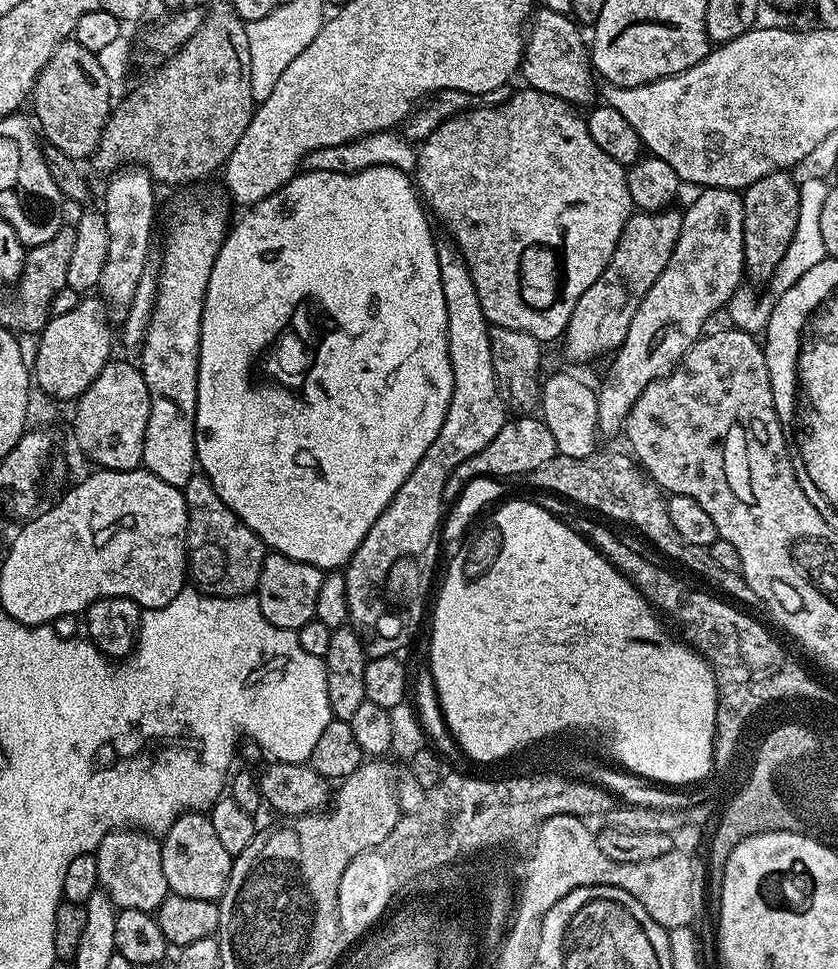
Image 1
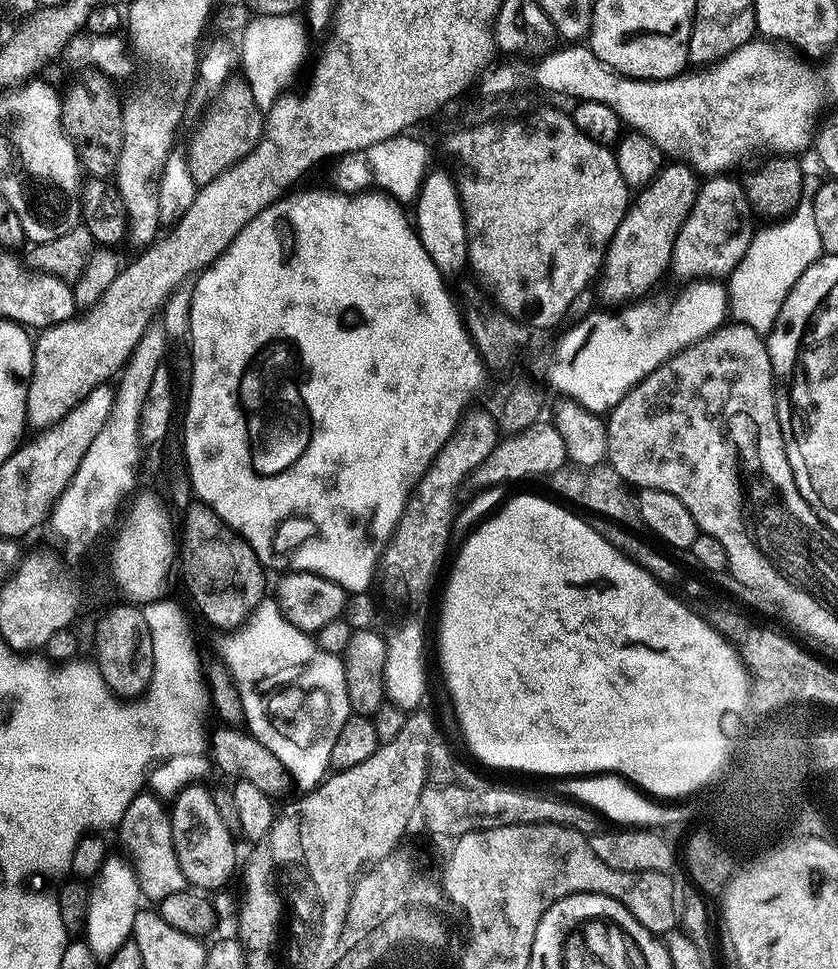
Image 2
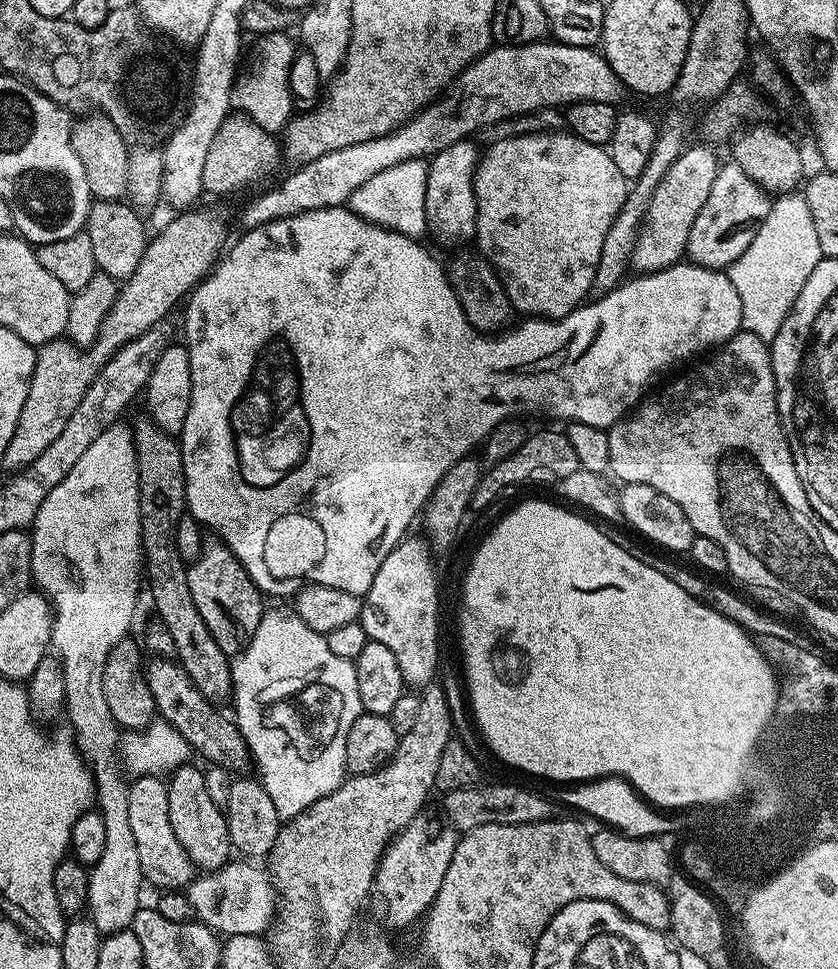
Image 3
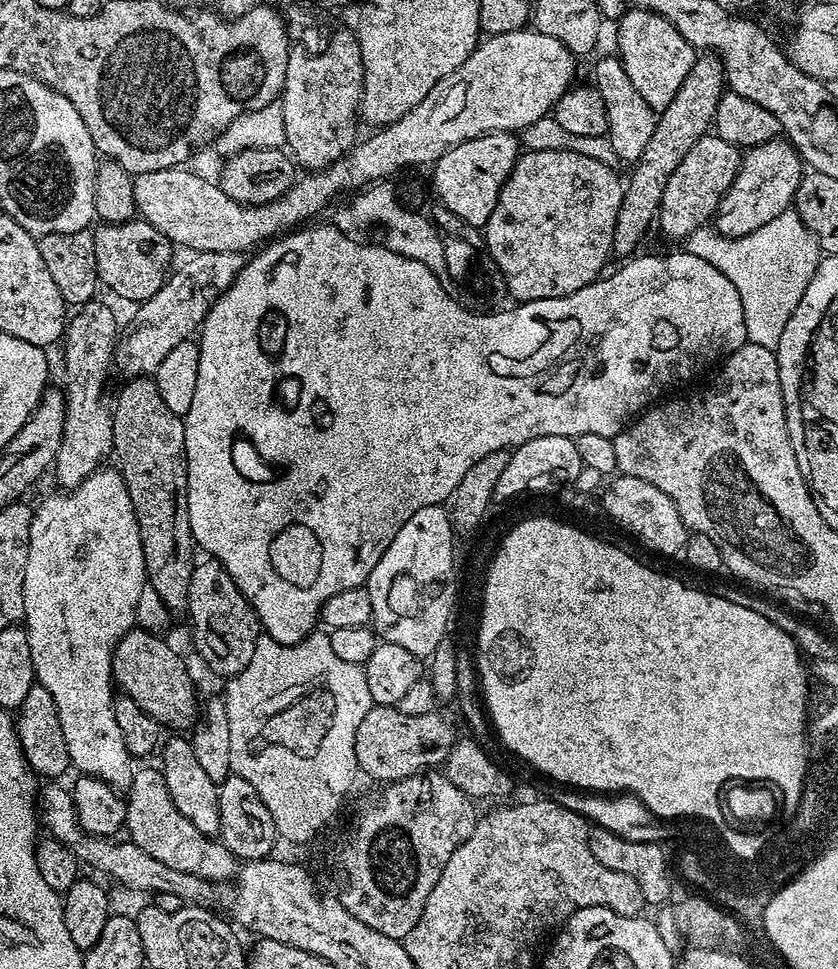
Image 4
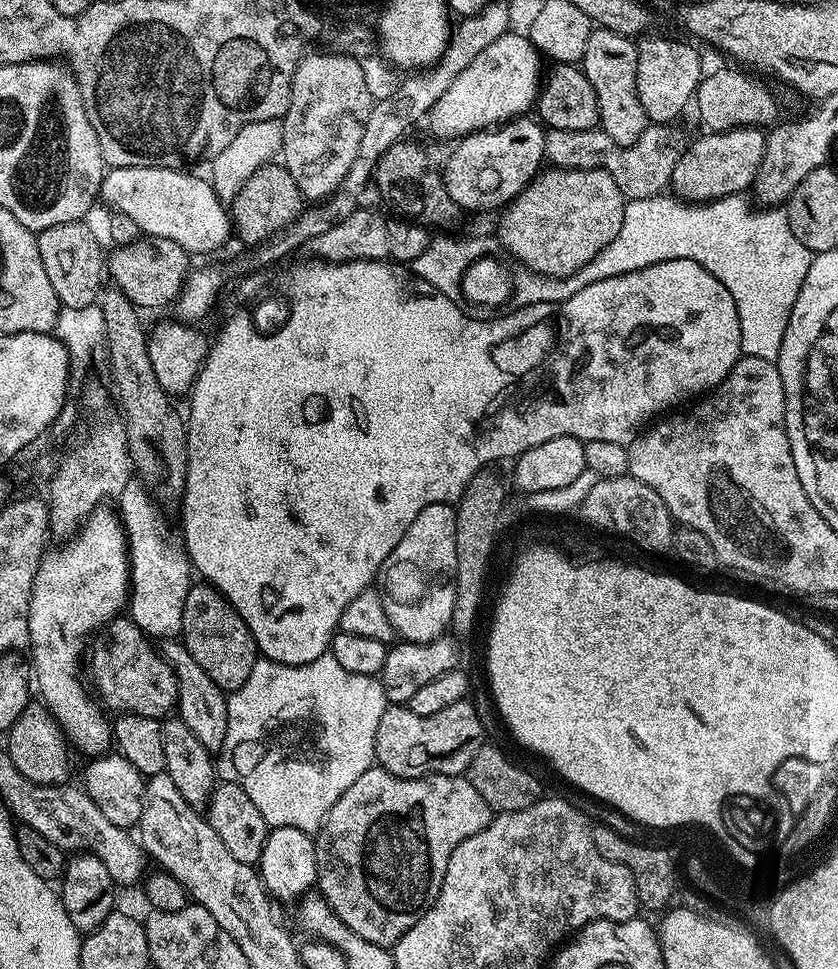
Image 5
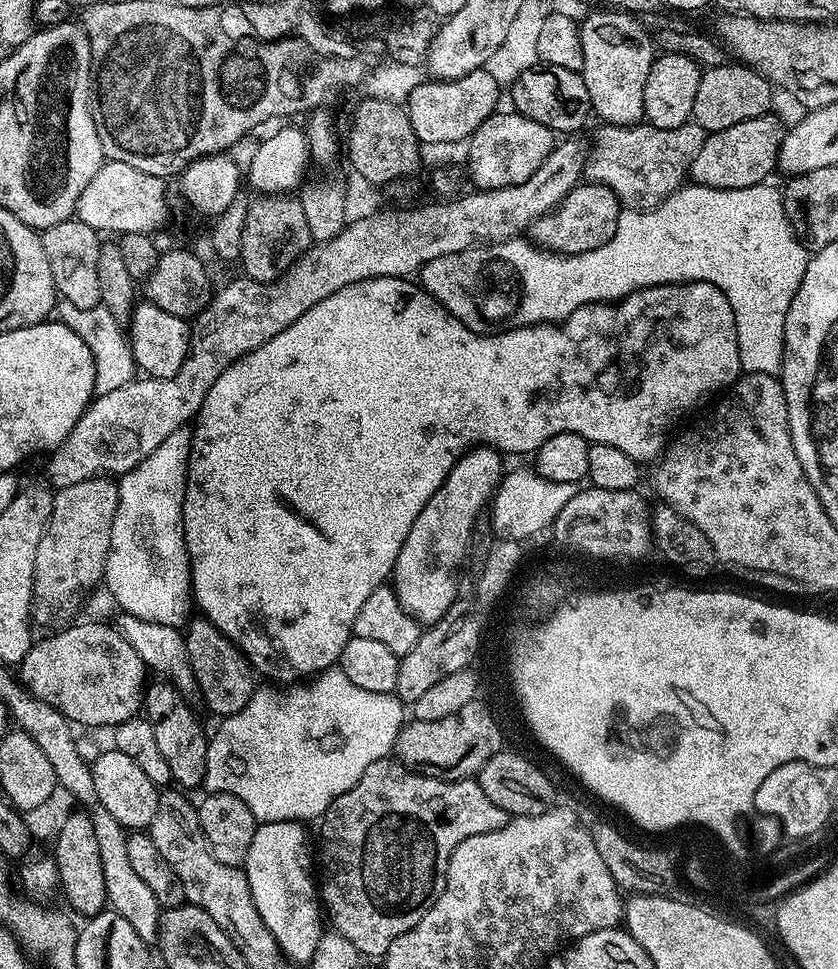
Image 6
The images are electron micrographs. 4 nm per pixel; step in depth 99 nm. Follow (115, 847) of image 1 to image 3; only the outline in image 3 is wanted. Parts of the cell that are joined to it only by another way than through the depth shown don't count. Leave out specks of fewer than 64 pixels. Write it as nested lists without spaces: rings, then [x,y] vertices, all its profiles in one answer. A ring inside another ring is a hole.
[[[138,776],[129,783],[130,831],[138,845],[138,862],[143,879],[157,884],[160,890],[178,890],[192,883],[194,865],[182,848],[174,826],[170,826],[168,786],[159,776]]]

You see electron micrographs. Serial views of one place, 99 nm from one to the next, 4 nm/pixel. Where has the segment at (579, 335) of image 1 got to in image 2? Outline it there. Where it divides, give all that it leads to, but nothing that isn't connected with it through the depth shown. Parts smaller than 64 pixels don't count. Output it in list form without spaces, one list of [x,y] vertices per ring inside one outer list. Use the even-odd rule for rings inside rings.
[[[668,162],[651,184],[635,193],[627,214],[608,243],[608,253],[604,255],[604,267],[598,280],[601,301],[624,305],[636,302],[639,296],[646,295],[663,278],[664,272],[666,276],[672,266],[672,251],[678,230],[682,230],[682,222],[686,222],[700,186],[697,173],[687,164]]]

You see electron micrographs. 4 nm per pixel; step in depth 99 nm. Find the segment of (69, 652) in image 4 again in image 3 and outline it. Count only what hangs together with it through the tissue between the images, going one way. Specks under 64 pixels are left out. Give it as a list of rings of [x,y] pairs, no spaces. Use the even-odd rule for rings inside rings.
[[[124,422],[111,424],[109,428],[102,430],[102,434],[98,434],[98,438],[94,438],[93,444],[90,445],[90,450],[86,450],[86,454],[82,454],[82,458],[78,458],[74,470],[70,470],[70,474],[66,474],[66,478],[62,478],[62,482],[58,482],[58,486],[54,486],[54,490],[50,490],[50,494],[46,494],[46,498],[36,515],[36,521],[32,523],[30,535],[32,537],[32,580],[35,587],[48,597],[48,602],[52,605],[52,643],[50,648],[57,659],[61,661],[61,668],[64,671],[65,698],[63,707],[66,709],[66,716],[68,714],[69,722],[72,723],[73,733],[71,732],[71,735],[74,737],[74,743],[80,755],[84,757],[91,771],[92,779],[96,782],[94,800],[98,805],[100,816],[106,822],[106,850],[102,850],[102,858],[98,858],[98,862],[91,865],[88,874],[88,902],[86,910],[94,922],[94,926],[98,928],[101,934],[123,932],[131,925],[134,914],[142,907],[142,900],[140,900],[142,873],[140,871],[140,863],[138,862],[138,845],[134,842],[134,833],[130,831],[130,798],[128,797],[130,780],[122,767],[122,756],[118,751],[122,744],[122,732],[116,721],[112,719],[112,711],[106,706],[106,698],[102,694],[102,670],[106,666],[106,658],[110,654],[110,650],[114,648],[119,640],[125,639],[131,633],[128,631],[131,630],[132,619],[136,616],[136,599],[140,596],[140,588],[142,592],[140,487],[138,486],[136,442],[132,438],[132,428],[129,425],[124,425]]]

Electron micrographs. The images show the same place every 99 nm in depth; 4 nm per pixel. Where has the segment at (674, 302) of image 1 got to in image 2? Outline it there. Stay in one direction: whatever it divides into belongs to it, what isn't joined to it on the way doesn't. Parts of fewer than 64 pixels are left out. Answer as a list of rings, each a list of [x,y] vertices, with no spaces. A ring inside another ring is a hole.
[[[721,174],[705,179],[701,183],[694,206],[686,222],[682,222],[682,230],[678,230],[678,238],[674,242],[671,275],[685,276],[688,282],[696,282],[701,278],[727,278],[742,262],[754,235],[754,227],[752,228],[754,213],[744,193],[743,183],[739,179],[731,180],[732,178],[731,175]]]

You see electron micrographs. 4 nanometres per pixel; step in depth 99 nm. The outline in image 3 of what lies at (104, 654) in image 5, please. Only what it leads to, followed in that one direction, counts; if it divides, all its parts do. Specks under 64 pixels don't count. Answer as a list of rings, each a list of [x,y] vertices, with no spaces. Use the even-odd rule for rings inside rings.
[[[156,658],[147,661],[144,677],[150,694],[156,703],[156,711],[171,728],[178,730],[188,743],[189,749],[200,756],[205,756],[209,765],[227,768],[233,774],[243,773],[244,767],[250,764],[250,755],[243,734],[240,733],[235,719],[223,716],[217,705],[205,698],[194,686],[184,669],[172,658]]]

